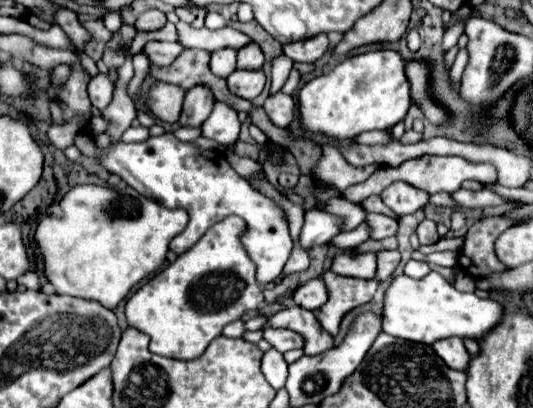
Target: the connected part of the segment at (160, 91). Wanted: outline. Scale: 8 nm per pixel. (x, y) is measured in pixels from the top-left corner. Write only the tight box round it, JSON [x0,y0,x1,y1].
[147,82,185,124]

